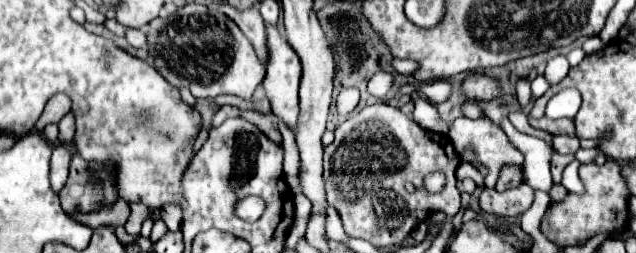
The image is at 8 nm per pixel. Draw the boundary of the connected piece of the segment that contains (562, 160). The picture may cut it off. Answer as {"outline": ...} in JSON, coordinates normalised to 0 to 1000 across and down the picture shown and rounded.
{"outline":[[[869,601],[866,680],[869,680],[869,704],[876,704],[876,727],[882,727],[882,680],[885,680],[885,664],[888,664],[901,625],[904,625],[904,617],[882,617],[882,609]]]}

